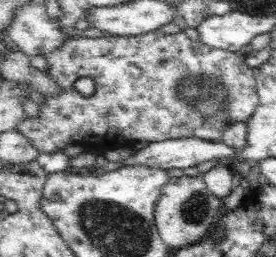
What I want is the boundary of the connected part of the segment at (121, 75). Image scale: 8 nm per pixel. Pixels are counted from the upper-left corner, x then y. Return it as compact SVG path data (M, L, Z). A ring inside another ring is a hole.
M177 29L168 30L155 30L149 31L143 35L136 36L120 36L111 35L108 37L89 38L79 37L77 39L69 37L65 41L63 47L59 47L57 51L49 53L49 55L43 55L49 64L47 72L51 74L51 78L55 80L55 84L59 84L59 93L57 95L51 95L51 97L44 97L44 102L39 105L39 114L37 117L23 119L16 129L21 134L27 136L31 140L31 144L40 153L57 153L57 151L66 151L68 145L79 145L84 150L96 149L96 151L104 153L109 150L118 149L120 147L127 147L138 145L141 141L149 141L155 143L158 141L165 141L170 139L181 139L186 137L199 137L209 142L219 141L222 139L223 128L231 122L241 121L246 122L249 117L253 115L253 112L259 105L258 93L256 90L255 76L253 75L253 68L250 68L245 64L245 55L240 52L230 52L214 47L209 47L203 42L192 41L185 36L185 32ZM80 77L91 77L95 81L95 92L87 97L81 95L77 89L73 86L73 83Z

